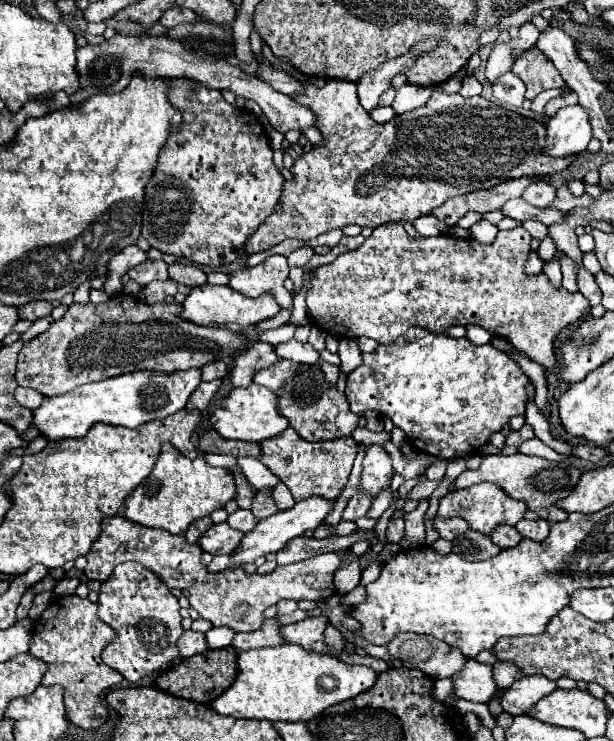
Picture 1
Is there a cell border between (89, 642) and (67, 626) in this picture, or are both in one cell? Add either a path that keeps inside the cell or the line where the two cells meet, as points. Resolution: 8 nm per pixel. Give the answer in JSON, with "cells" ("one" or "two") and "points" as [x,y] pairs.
{"cells":"one","points":[[76,638]]}

